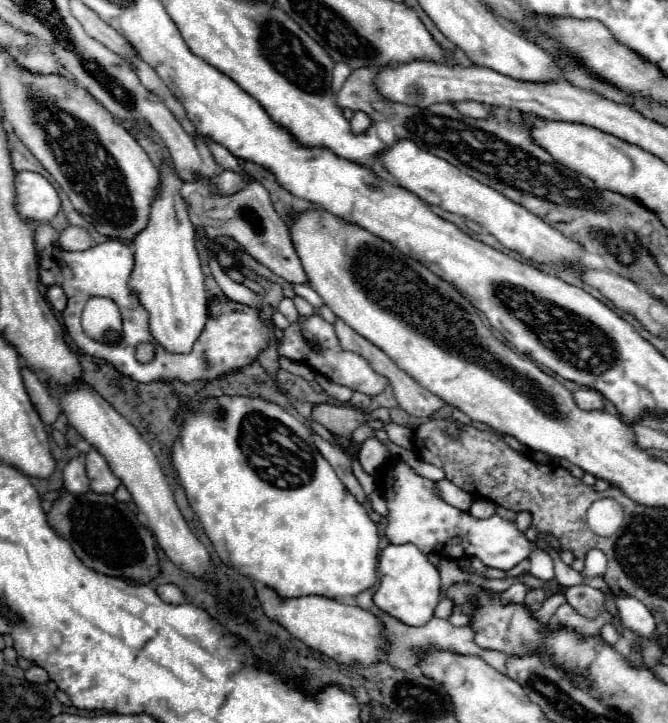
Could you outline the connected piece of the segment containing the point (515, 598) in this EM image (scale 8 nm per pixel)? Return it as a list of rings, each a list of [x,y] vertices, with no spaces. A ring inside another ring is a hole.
[[[516,581],[504,593],[500,593],[500,603],[502,605],[508,605],[508,603],[524,603],[526,593],[528,593],[528,589],[522,583]]]

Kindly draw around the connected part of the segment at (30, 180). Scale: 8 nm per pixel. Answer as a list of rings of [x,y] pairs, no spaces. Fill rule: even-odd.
[[[20,171],[16,175],[16,191],[16,209],[24,219],[50,221],[60,211],[58,191],[40,173]]]

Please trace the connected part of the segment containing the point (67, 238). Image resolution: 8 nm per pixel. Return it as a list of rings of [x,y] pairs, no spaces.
[[[70,225],[60,235],[60,245],[64,249],[68,249],[68,251],[84,251],[84,249],[88,249],[88,247],[94,245],[94,239],[90,237],[90,233],[84,227]]]

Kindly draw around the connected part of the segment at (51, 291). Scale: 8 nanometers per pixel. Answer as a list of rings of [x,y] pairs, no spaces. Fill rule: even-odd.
[[[48,287],[48,291],[46,291],[46,301],[52,305],[52,309],[56,309],[56,311],[64,311],[64,307],[66,307],[66,295],[64,295],[64,291],[60,289],[60,287]]]

